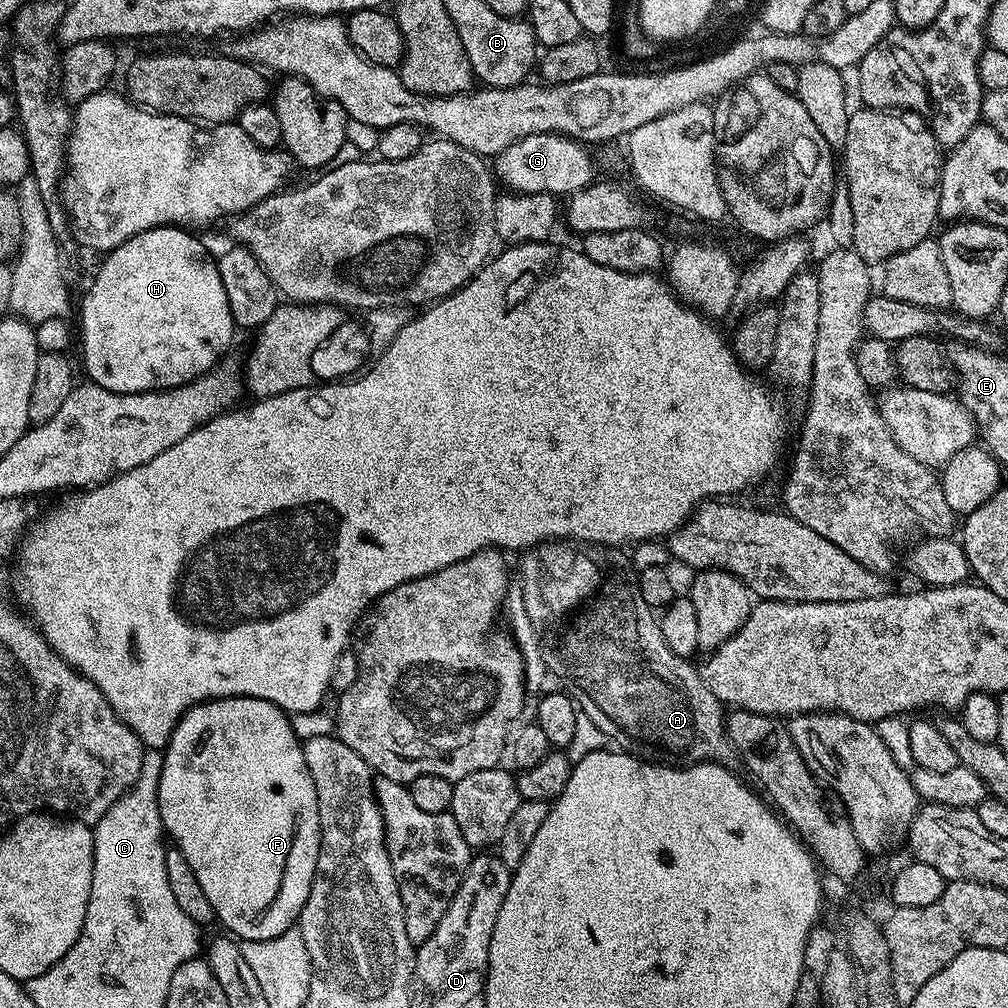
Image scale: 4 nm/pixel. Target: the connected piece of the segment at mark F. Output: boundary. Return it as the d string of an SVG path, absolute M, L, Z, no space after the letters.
M227 696L221 700L206 700L203 704L195 704L181 718L174 734L168 739L168 746L163 749L162 755L164 765L158 782L158 806L164 830L167 839L180 851L182 858L190 862L190 870L194 870L194 878L198 878L206 898L210 898L210 906L214 906L216 920L224 923L229 928L225 929L241 941L277 938L286 929L293 927L300 919L300 911L302 906L306 906L306 898L314 882L314 870L318 866L320 849L320 819L314 778L310 778L302 741L295 736L291 728L289 713L279 708L277 704L253 696Z

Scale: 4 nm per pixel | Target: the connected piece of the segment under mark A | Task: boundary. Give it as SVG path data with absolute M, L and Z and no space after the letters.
M545 542L543 544L536 544L533 548L523 549L521 556L524 557L522 557L520 560L520 583L518 583L518 589L522 596L522 602L524 603L526 614L529 615L530 622L533 623L533 628L536 631L537 640L540 643L541 656L544 659L547 671L551 673L553 677L554 675L561 676L566 683L573 684L573 686L576 687L574 690L571 689L570 695L572 699L576 701L579 711L583 713L583 715L585 712L585 714L588 715L594 723L596 723L597 730L600 732L605 732L605 734L608 735L614 743L616 743L613 745L619 746L624 750L637 750L636 748L645 748L645 752L642 752L643 759L653 762L663 762L669 766L687 766L690 764L703 764L705 762L728 762L728 759L733 759L734 749L731 740L728 738L725 705L721 704L720 699L714 694L710 694L710 686L706 686L706 682L702 682L697 665L693 663L691 659L674 654L670 650L670 646L666 646L666 638L662 638L662 630L660 629L660 622L657 613L650 606L646 606L646 602L642 602L642 594L638 594L638 582L636 581L636 576L634 575L634 568L632 572L631 566L628 565L628 556L624 552L627 551L621 550L616 546L592 546L587 548L583 543L580 542Z

